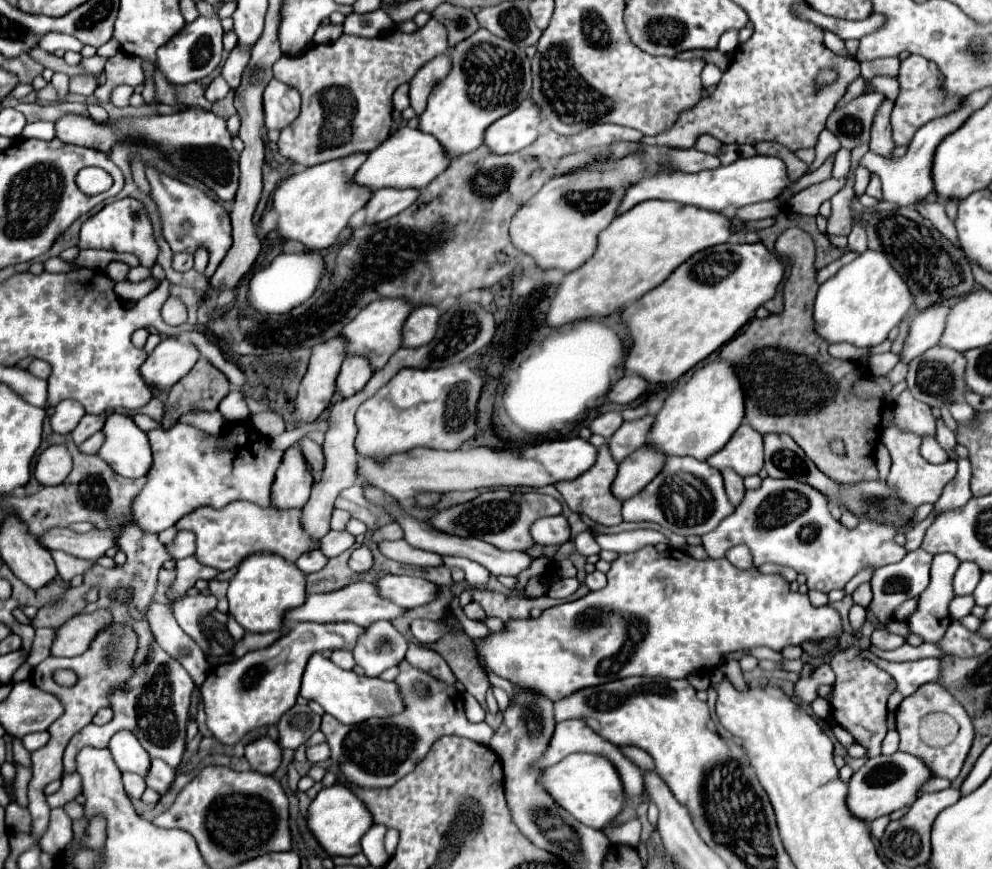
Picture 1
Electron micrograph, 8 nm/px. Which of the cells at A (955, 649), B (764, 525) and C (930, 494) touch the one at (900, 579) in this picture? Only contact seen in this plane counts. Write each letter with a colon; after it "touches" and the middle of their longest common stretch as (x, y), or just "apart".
A: apart
B: touches (891, 563)
C: apart

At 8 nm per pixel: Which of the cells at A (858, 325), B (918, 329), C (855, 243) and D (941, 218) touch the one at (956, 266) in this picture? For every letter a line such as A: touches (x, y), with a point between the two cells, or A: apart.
A: touches (897, 272)
B: touches (930, 306)
C: touches (865, 236)
D: touches (934, 225)

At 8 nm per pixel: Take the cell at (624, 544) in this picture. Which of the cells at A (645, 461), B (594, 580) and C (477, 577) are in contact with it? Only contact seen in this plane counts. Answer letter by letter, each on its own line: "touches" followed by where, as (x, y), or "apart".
A: apart
B: apart
C: apart

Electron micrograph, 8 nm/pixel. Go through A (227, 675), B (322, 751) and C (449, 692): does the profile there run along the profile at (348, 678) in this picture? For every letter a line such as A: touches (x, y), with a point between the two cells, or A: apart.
A: touches (304, 670)
B: apart
C: touches (373, 717)

